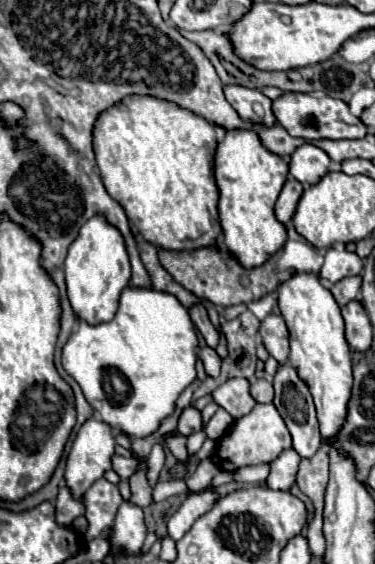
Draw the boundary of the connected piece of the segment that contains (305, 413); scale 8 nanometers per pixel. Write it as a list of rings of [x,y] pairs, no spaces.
[[[282,364],[278,374],[274,376],[274,390],[276,390],[276,398],[274,398],[274,406],[278,408],[280,416],[284,418],[290,436],[292,436],[292,448],[300,454],[300,458],[312,458],[320,444],[320,430],[318,430],[318,420],[316,420],[316,410],[314,410],[314,402],[312,396],[308,392],[308,386],[298,378],[296,370],[288,364]]]

